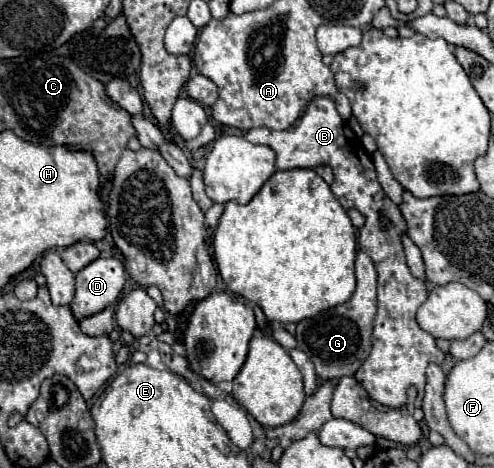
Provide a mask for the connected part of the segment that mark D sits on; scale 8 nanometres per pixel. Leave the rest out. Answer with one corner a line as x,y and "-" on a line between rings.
99,257
75,277
77,291
69,305
75,319
93,315
113,305
125,285
125,267
115,257

